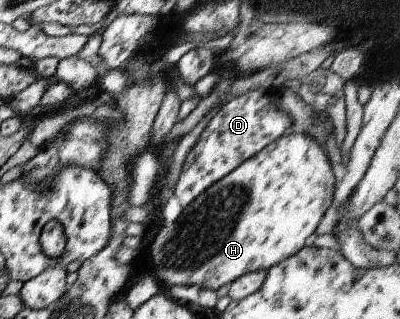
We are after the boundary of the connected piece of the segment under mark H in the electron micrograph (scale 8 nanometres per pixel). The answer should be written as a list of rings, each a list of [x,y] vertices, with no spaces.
[[[291,133],[276,138],[209,185],[180,211],[174,223],[161,225],[144,249],[149,255],[150,273],[164,285],[196,285],[216,291],[245,273],[266,271],[294,255],[314,235],[319,219],[331,204],[334,180],[325,150],[309,135]]]

